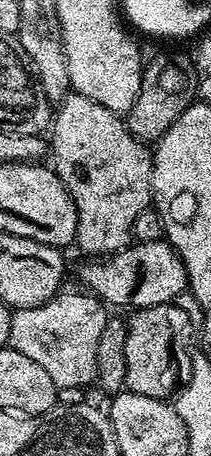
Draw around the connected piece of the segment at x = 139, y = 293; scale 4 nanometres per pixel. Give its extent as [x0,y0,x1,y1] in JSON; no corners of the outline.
[78,240,188,308]

